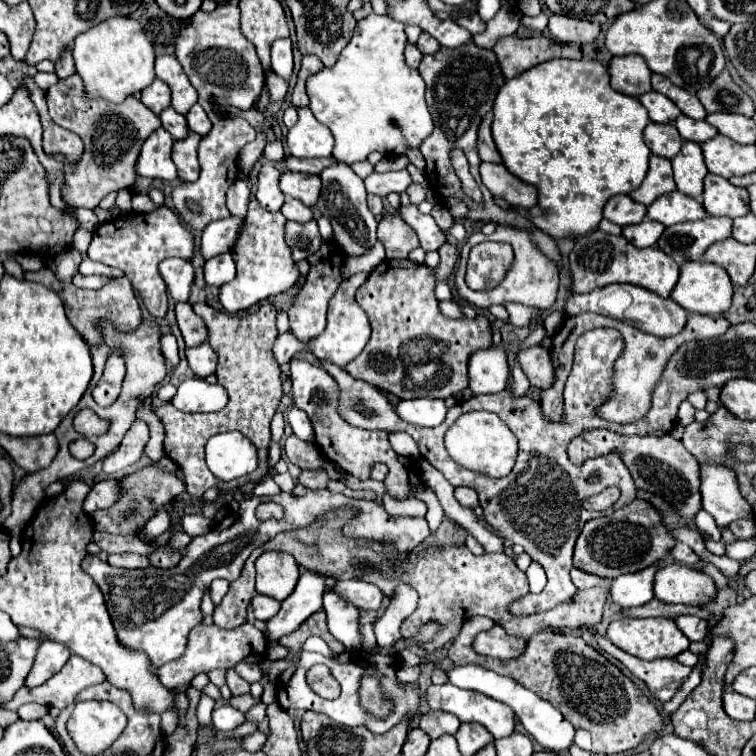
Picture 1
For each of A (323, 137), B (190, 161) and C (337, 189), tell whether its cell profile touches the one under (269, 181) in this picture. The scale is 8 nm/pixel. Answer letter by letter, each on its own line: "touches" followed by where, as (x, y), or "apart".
A: apart
B: apart
C: apart

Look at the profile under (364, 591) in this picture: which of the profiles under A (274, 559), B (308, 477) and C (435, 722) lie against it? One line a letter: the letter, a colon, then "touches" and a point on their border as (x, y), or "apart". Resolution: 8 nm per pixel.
A: apart
B: apart
C: apart

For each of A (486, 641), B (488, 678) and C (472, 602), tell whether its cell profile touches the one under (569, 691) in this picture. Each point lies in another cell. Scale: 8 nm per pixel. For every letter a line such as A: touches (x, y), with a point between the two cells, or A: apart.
A: touches (496, 657)
B: touches (523, 687)
C: touches (476, 615)

